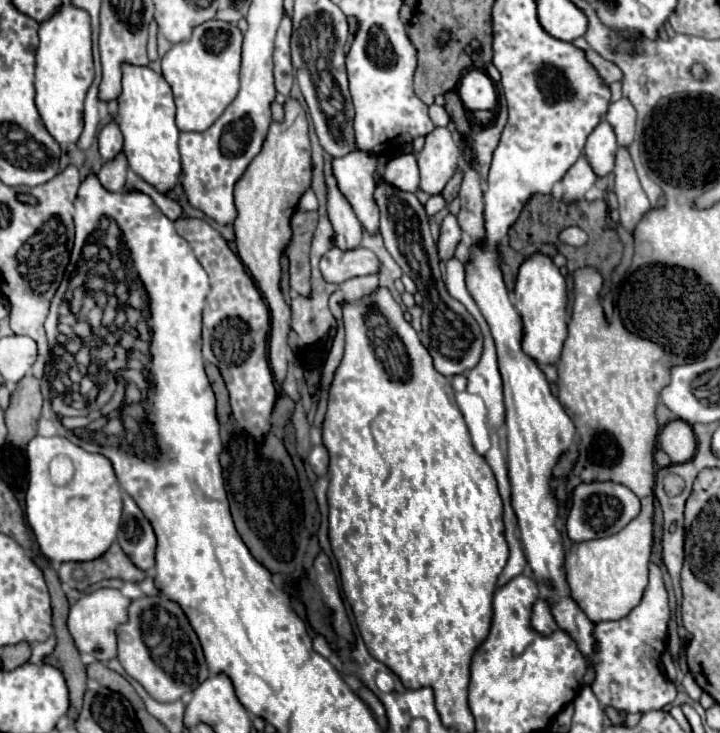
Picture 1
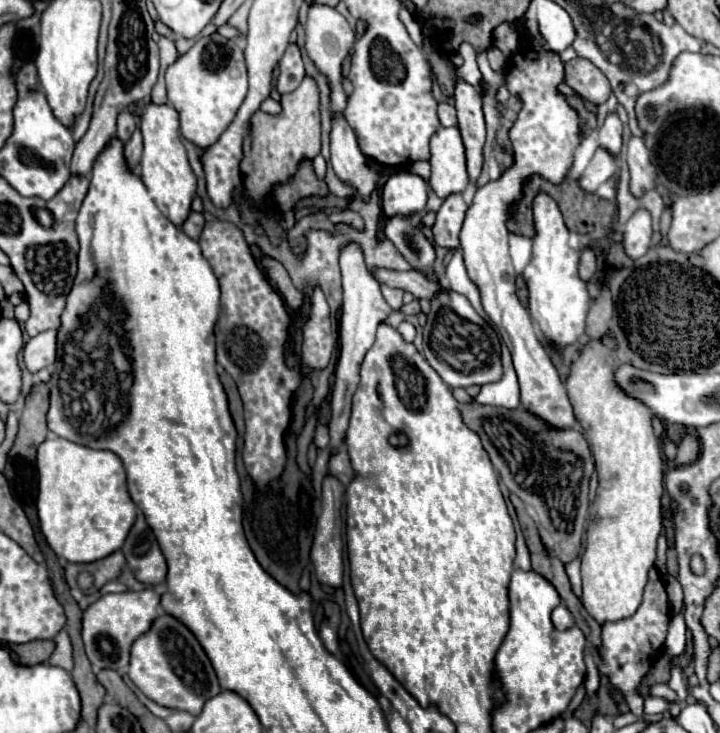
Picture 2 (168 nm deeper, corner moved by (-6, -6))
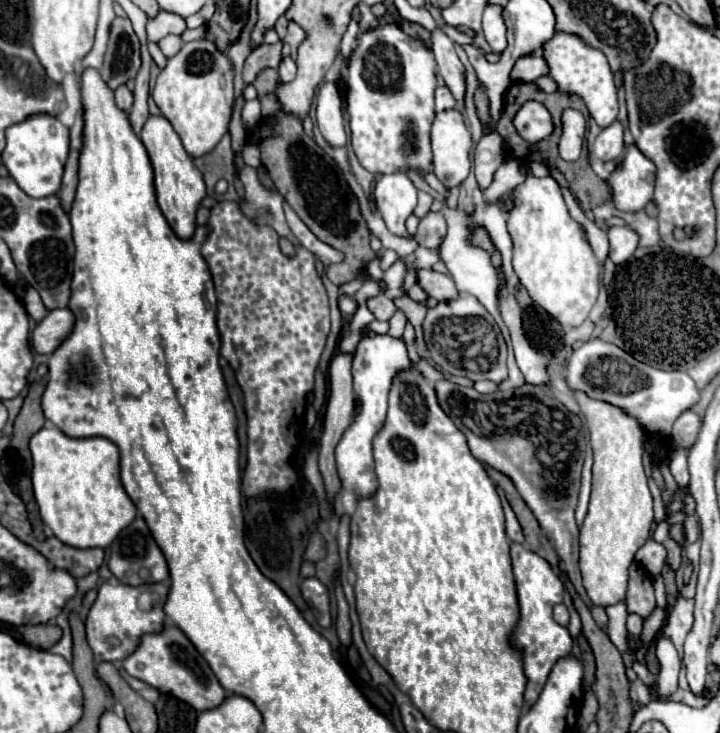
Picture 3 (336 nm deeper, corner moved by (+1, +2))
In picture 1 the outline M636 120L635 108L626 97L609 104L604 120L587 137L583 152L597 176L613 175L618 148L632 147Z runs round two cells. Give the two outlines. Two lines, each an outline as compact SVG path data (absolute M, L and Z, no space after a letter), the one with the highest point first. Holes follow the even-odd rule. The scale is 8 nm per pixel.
M621 97L619 101L609 104L604 120L612 125L618 148L631 149L631 141L635 137L635 126L638 127L636 111L631 102L626 97Z
M601 120L587 137L583 152L597 176L606 178L613 175L617 151L618 143L612 125Z

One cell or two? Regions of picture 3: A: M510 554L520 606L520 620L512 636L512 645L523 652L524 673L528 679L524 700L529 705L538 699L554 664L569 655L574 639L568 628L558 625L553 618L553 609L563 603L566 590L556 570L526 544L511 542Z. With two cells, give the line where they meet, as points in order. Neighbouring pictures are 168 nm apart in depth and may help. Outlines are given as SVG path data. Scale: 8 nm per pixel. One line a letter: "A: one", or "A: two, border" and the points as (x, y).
A: one

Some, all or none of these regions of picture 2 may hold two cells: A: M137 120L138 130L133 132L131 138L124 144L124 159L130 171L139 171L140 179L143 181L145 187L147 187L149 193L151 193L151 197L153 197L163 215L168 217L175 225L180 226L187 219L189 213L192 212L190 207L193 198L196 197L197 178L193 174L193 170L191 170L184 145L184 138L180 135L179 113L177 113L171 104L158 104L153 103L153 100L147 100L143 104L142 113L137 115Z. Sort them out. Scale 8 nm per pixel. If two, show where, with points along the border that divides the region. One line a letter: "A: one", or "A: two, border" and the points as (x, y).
A: two, border (139, 129), (142, 142), (139, 170)

